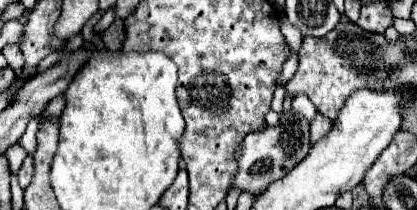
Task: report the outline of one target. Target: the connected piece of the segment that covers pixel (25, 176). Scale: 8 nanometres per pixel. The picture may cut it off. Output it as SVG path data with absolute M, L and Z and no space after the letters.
M25 157L25 161L23 161L17 177L19 177L21 189L25 189L25 187L31 183L31 177L33 177L33 159L31 159L31 157Z

